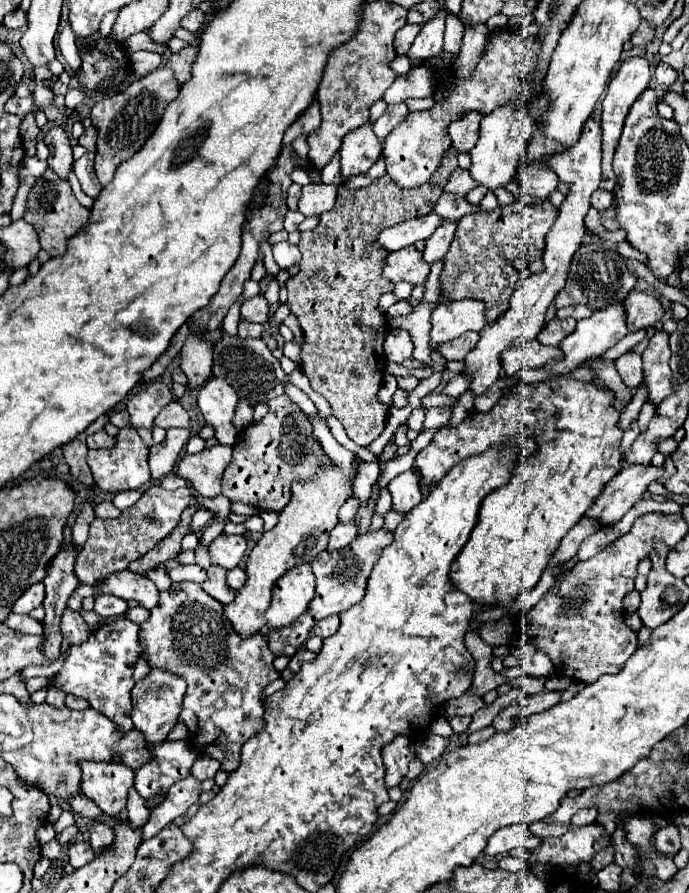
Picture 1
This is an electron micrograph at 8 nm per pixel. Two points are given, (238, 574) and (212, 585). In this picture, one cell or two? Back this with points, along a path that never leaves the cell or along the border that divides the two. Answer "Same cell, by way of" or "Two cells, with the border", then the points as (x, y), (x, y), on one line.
Two cells, with the border (227, 570), (226, 581), (230, 584), (230, 587), (232, 587), (232, 589), (235, 589), (237, 592)

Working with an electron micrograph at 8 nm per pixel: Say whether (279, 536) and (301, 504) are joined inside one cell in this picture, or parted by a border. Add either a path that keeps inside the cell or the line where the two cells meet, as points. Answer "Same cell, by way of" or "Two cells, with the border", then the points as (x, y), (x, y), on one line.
Same cell, by way of (294, 523)

